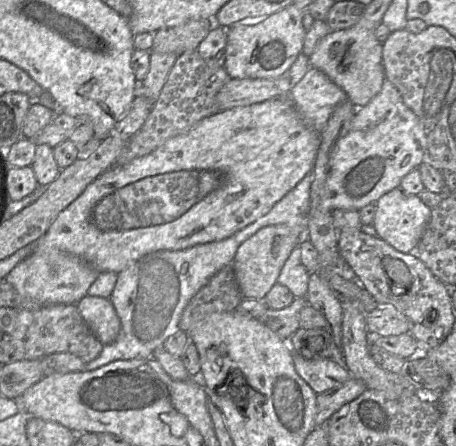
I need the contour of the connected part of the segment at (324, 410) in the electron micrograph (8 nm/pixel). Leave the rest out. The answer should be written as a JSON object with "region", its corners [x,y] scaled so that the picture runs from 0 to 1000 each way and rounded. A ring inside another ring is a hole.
{"region":[[[772,845],[748,863],[695,883],[693,957],[719,946],[750,910],[781,895],[800,874],[805,868],[798,857]]]}

